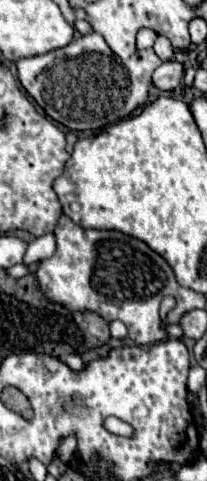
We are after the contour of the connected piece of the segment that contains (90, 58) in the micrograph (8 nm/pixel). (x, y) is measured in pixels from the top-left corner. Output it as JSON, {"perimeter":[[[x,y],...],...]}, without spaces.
{"perimeter":[[[94,32],[54,52],[18,60],[18,80],[52,120],[70,130],[98,130],[132,114],[146,102],[152,72],[160,64],[162,60],[152,48],[136,50],[130,58],[122,60]]]}

